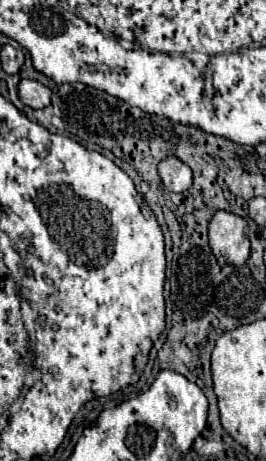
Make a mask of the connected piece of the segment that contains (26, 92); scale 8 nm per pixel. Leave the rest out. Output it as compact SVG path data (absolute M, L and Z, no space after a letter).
M21 79L19 97L25 105L29 105L33 109L43 109L43 107L51 105L51 89L33 79Z

